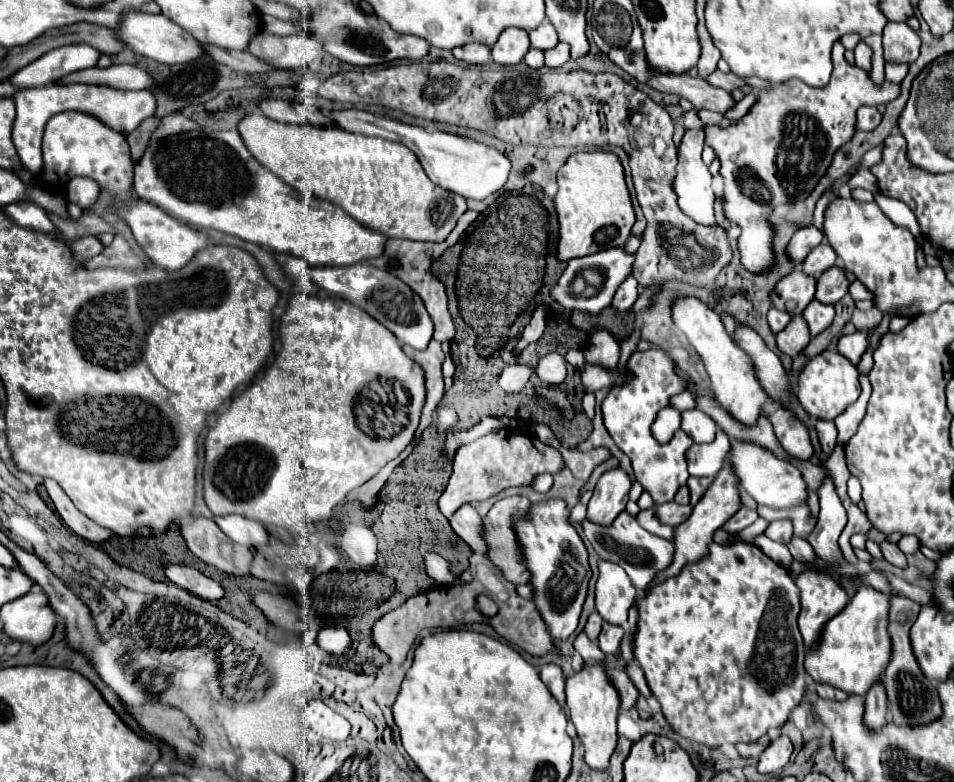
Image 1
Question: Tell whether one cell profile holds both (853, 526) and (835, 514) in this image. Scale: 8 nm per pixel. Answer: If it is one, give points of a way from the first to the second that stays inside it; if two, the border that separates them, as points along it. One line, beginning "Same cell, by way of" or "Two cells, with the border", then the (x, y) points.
Two cells, with the border (839, 495), (843, 506), (846, 508), (848, 518), (846, 526), (838, 539), (840, 549), (843, 551), (846, 561)

